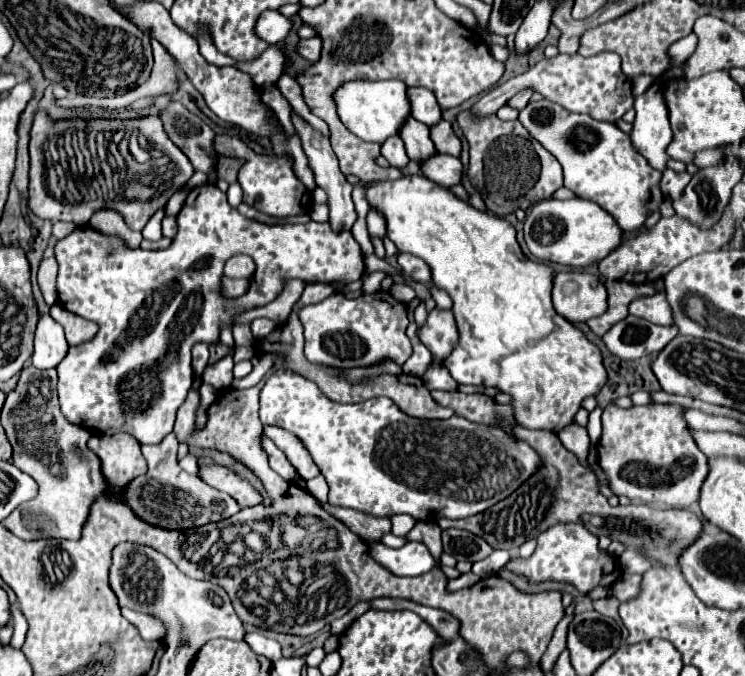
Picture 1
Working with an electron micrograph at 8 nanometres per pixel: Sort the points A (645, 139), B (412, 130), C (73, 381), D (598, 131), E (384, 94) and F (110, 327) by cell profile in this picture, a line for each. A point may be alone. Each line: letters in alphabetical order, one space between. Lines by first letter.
A
B
C F
D
E

